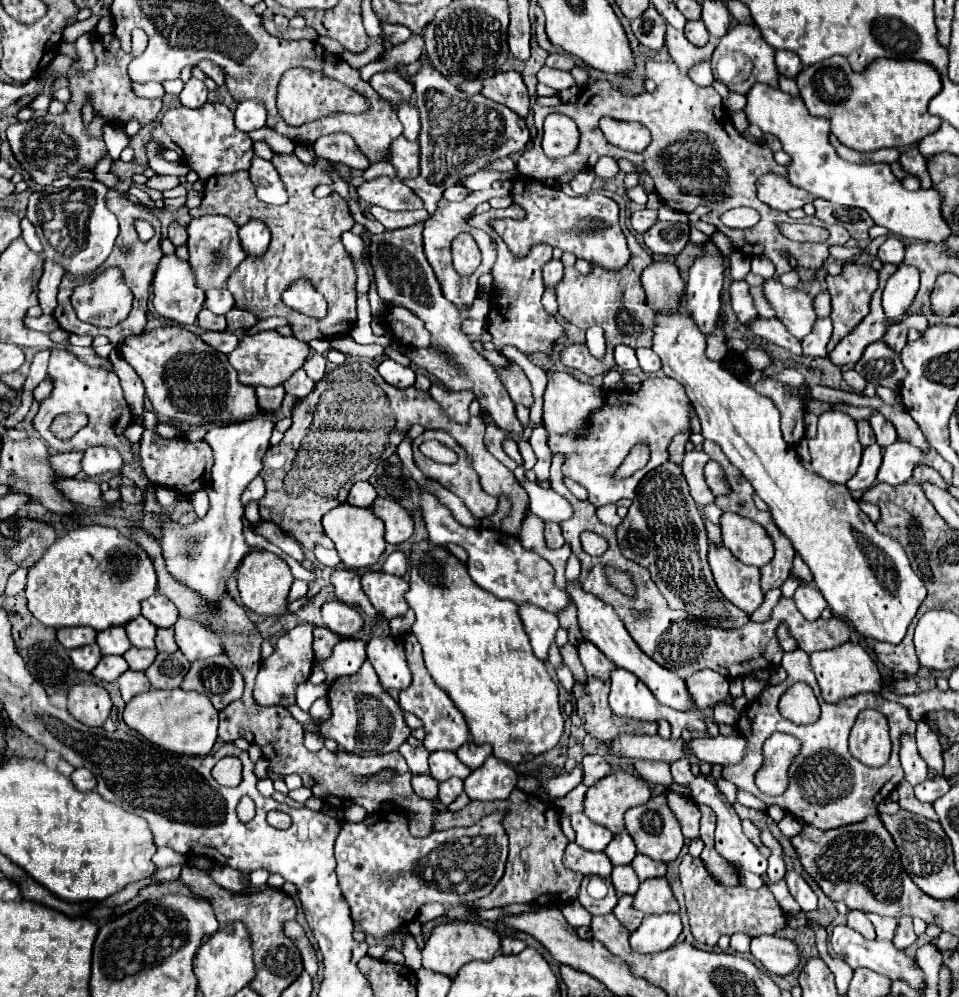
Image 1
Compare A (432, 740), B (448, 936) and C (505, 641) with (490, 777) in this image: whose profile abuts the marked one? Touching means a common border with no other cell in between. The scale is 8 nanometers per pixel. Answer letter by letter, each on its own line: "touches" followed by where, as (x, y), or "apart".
A: apart
B: apart
C: touches (502, 760)

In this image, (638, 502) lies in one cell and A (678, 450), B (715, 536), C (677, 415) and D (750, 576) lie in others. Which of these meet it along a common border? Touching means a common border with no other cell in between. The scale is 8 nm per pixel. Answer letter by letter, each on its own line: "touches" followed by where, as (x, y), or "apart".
A: touches (674, 462)
B: touches (705, 530)
C: touches (644, 476)
D: touches (719, 589)

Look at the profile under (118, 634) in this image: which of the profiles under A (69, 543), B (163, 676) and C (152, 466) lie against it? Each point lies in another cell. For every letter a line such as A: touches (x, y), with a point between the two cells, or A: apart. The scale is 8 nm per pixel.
A: touches (110, 626)
B: apart
C: apart

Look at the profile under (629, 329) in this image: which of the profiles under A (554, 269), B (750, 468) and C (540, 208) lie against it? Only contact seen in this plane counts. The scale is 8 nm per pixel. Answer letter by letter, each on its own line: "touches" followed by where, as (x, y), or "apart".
A: touches (561, 279)
B: touches (652, 329)
C: touches (621, 231)

